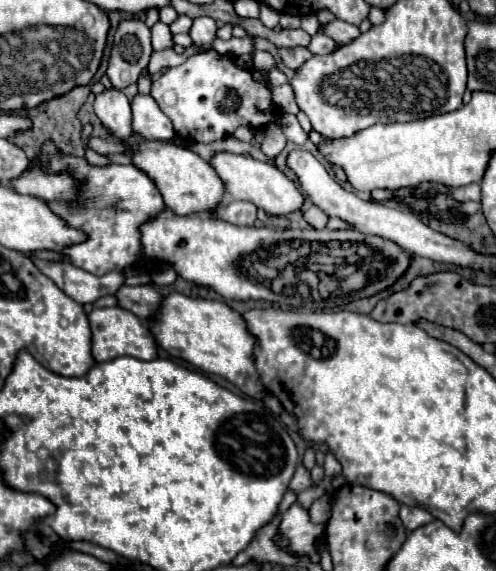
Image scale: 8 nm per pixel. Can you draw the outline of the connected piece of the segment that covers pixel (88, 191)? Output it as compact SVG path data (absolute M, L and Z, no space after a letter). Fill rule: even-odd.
M46 143L42 159L50 163L52 171L72 171L72 175L82 181L80 199L74 203L48 203L56 215L68 221L72 227L82 227L88 233L88 241L68 247L64 251L70 261L94 275L104 275L108 271L122 271L128 265L140 265L140 231L138 225L148 217L156 215L162 207L162 193L156 189L154 181L136 165L108 165L92 167L86 159L64 157L56 153L52 143Z

